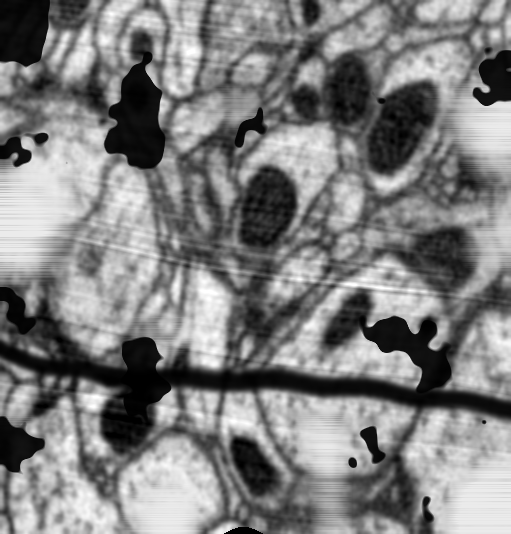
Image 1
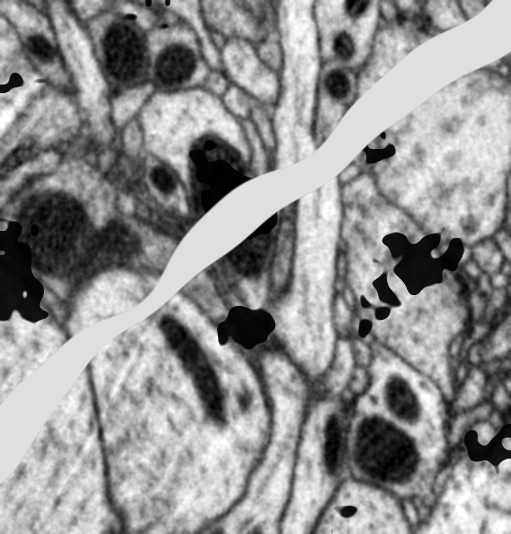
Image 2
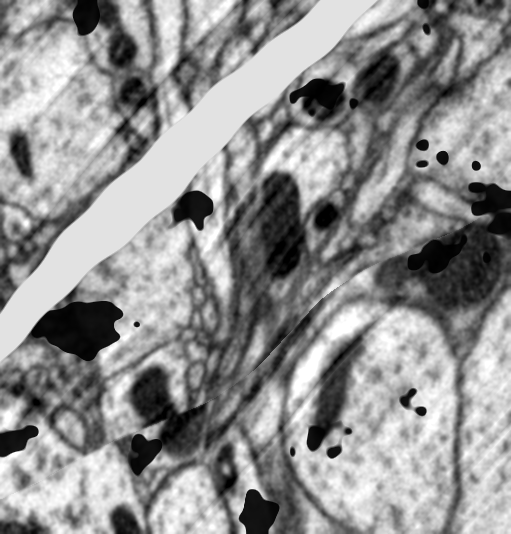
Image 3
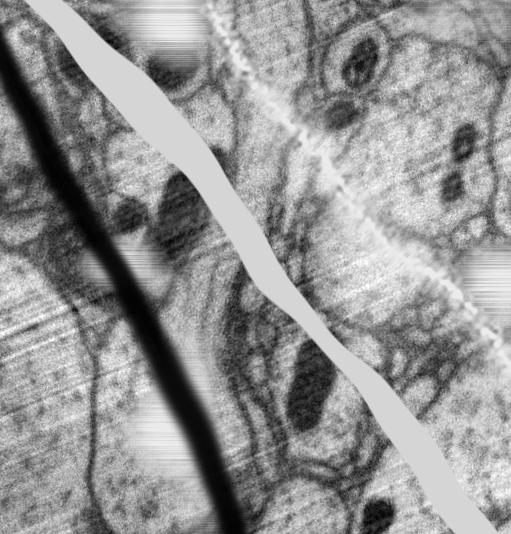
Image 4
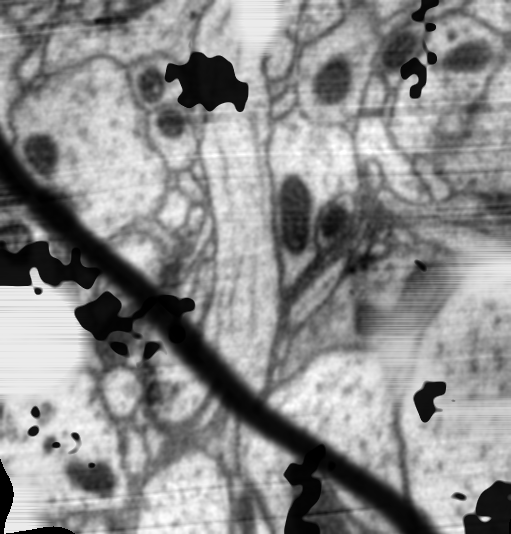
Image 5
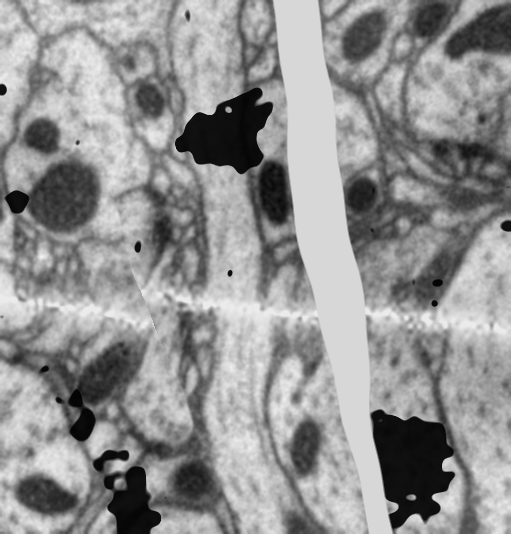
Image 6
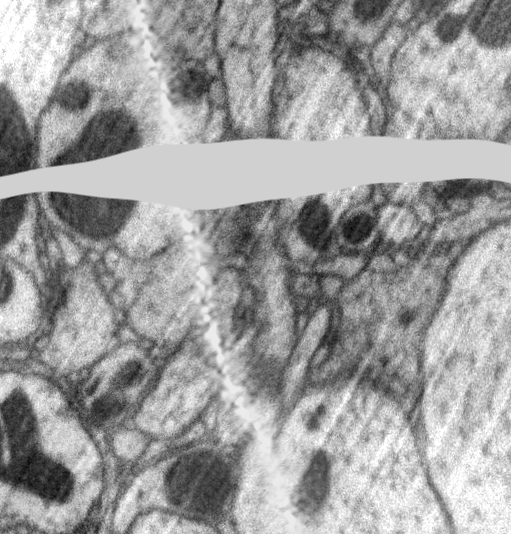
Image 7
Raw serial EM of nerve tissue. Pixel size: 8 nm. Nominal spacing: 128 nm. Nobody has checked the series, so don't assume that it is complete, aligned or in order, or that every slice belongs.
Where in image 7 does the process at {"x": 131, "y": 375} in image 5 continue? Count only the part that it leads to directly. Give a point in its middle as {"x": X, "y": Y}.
{"x": 126, "y": 444}

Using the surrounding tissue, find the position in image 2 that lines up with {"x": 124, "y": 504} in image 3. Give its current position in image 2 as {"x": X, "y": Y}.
{"x": 437, "y": 527}

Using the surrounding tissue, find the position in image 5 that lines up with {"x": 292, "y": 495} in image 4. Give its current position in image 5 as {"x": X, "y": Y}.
{"x": 198, "y": 461}

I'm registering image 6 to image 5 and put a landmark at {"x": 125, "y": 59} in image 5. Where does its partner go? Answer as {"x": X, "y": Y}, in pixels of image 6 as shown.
{"x": 98, "y": 27}

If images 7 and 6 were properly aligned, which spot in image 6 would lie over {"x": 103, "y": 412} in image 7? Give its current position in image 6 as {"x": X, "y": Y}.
{"x": 97, "y": 405}

